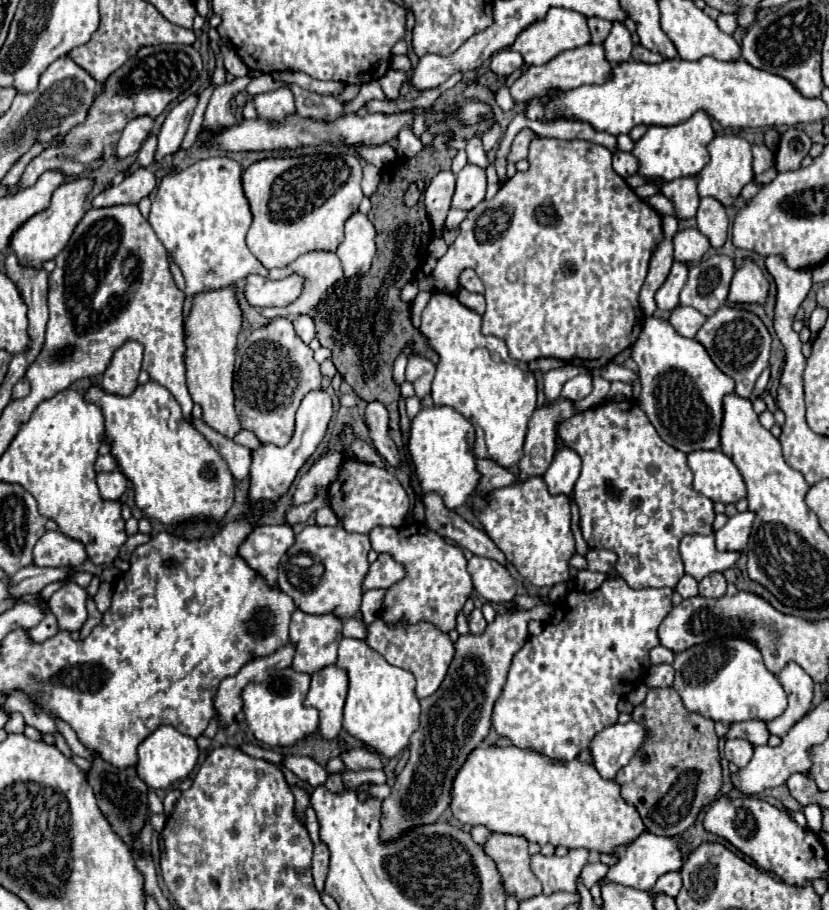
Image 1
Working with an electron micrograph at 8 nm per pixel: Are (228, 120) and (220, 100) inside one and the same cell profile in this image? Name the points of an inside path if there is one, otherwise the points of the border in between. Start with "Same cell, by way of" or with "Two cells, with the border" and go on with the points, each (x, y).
Same cell, by way of (222, 112)

